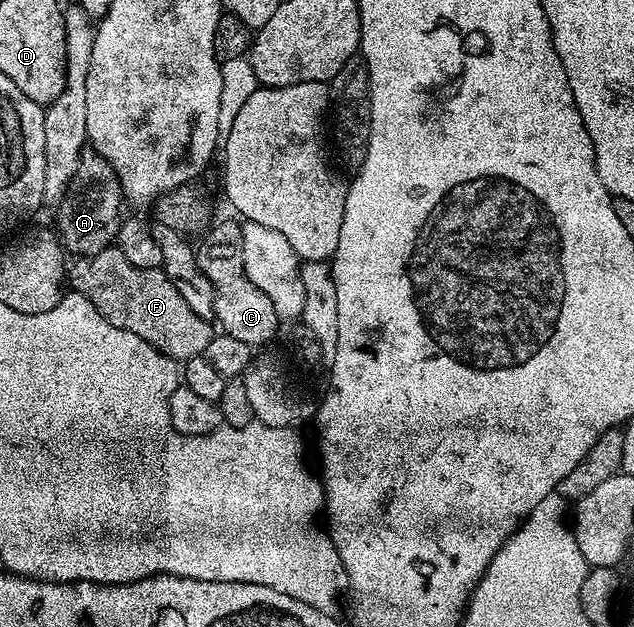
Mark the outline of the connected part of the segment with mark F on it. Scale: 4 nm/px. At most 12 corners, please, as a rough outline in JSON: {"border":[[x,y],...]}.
{"border":[[116,245],[81,255],[71,290],[106,321],[177,361],[203,355],[213,324],[159,266]]}

